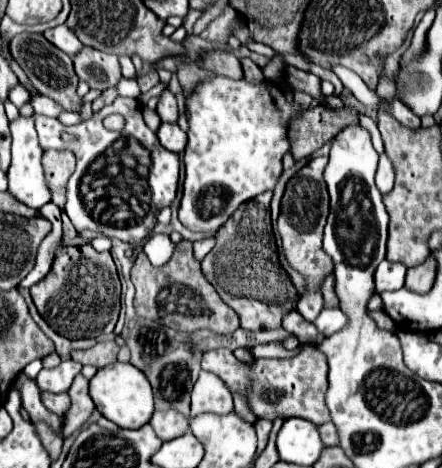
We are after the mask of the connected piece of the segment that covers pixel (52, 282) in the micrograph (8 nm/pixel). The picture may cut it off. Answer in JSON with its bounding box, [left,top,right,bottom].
[31,243,121,339]

